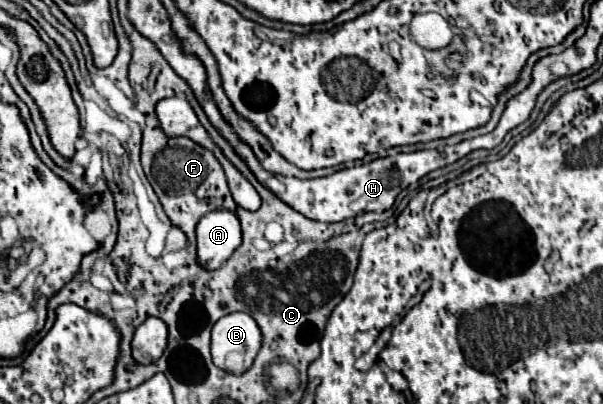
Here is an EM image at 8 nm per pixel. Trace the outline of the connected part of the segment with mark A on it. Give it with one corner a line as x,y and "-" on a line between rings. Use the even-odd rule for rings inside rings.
217,209
197,225
197,255
207,269
217,269
241,245
241,223
233,211

